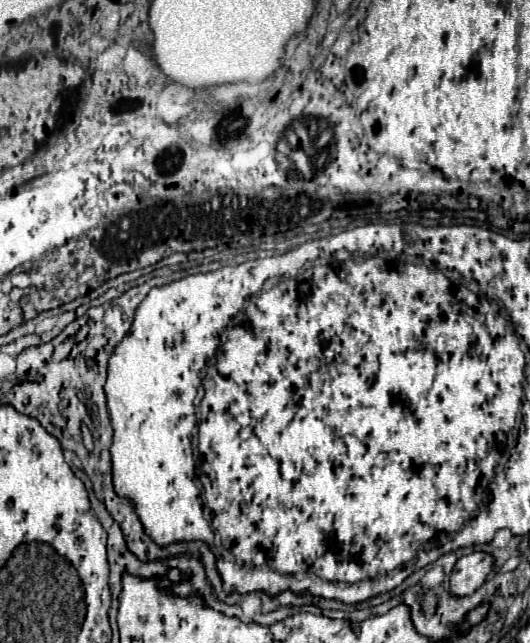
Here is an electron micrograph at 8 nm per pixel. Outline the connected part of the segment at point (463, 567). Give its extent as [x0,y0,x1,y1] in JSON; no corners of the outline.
[450,553,494,597]

